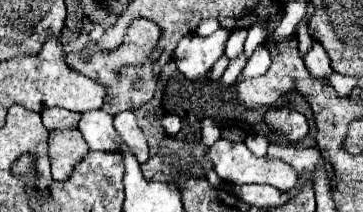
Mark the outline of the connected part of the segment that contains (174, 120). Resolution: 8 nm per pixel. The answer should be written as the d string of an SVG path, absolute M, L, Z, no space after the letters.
M166 114L162 118L162 128L166 134L176 134L180 130L180 116L176 114Z

